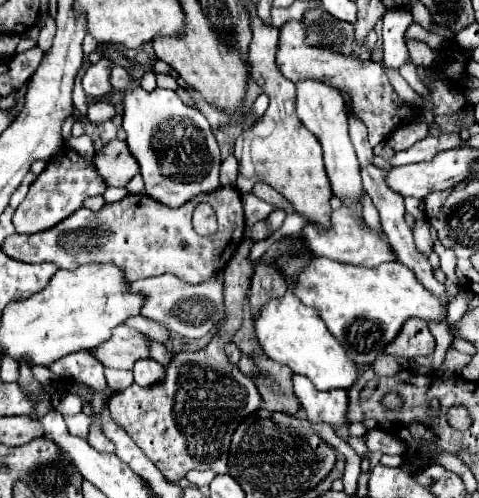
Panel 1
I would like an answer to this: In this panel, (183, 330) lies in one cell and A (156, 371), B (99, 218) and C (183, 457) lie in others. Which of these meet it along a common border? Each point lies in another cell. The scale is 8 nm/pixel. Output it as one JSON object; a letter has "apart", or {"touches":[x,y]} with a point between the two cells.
{"A":"apart","B":{"touches":[177,277]},"C":{"touches":[222,297]}}

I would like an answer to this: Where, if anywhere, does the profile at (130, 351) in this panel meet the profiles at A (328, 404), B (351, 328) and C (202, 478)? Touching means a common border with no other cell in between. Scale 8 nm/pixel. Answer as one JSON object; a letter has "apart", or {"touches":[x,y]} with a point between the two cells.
{"A":"apart","B":"apart","C":"apart"}

